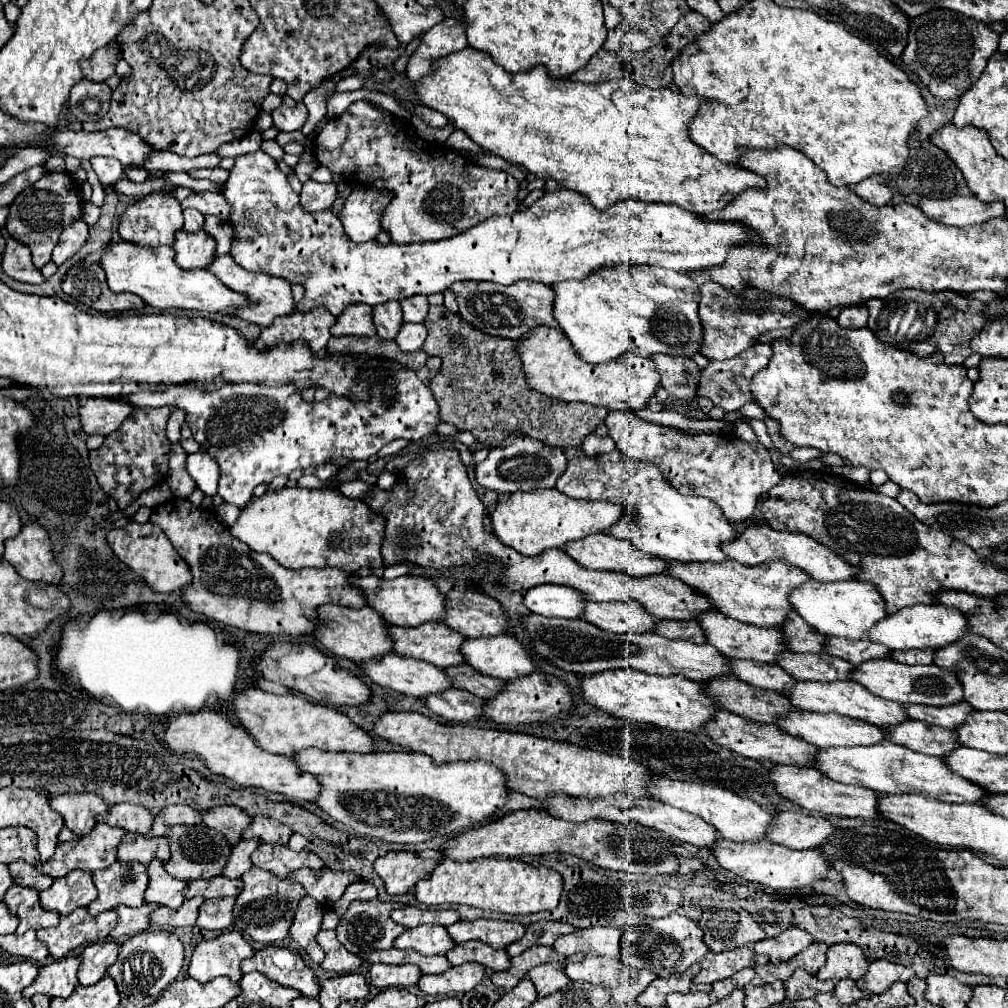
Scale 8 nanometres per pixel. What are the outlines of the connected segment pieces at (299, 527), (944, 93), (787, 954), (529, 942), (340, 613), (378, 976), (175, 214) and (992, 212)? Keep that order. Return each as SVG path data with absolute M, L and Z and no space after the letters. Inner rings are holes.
M281 488L265 492L247 504L231 526L231 534L255 552L271 554L281 566L299 570L307 566L335 566L345 572L361 568L383 568L381 544L385 538L385 518L373 512L363 500L351 500L339 490Z
M937 8L909 20L907 46L901 60L921 78L933 96L949 100L959 98L971 82L977 80L977 76L985 70L989 56L995 54L997 48L999 34L991 30L989 24L947 8Z
M789 928L775 938L765 938L753 944L753 950L759 950L759 954L767 954L773 964L779 964L779 962L791 960L809 944L813 944L813 936L809 932L801 928Z
M535 922L535 924L527 926L527 932L519 942L513 942L507 948L507 954L509 956L519 956L523 950L527 950L531 946L537 946L537 944L551 948L559 936L565 936L565 934L571 934L571 932L575 932L575 926L571 926L571 924Z
M323 606L323 610L319 610L319 616L323 616L325 622L317 640L337 656L349 658L353 662L367 662L395 652L395 642L389 634L391 624L387 624L383 616L379 616L379 612L369 606L365 606L363 610L339 610L339 606Z
M371 964L371 982L377 988L407 988L415 986L421 978L419 966L403 964L403 966L387 966L387 964Z
M167 190L153 192L133 202L119 220L119 236L125 242L137 244L137 246L161 246L161 244L171 246L171 242L175 242L175 230L181 230L181 228L183 228L183 208L179 200L173 196L173 192L167 192Z
M955 196L947 200L927 200L919 202L919 208L927 216L947 222L951 226L971 226L983 222L987 216L1003 216L1003 202L981 202L977 196Z

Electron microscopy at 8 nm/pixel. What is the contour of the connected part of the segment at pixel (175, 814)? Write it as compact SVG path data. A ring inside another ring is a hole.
M175 804L175 806L167 806L163 808L157 816L155 816L155 824L149 832L149 836L165 836L167 830L175 824L187 824L187 826L195 826L201 822L201 812L197 812L195 808L191 806L181 806L181 804Z

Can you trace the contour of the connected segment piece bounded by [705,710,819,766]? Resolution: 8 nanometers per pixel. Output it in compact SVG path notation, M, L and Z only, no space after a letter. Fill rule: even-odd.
M721 710L709 722L709 726L705 726L705 730L713 738L713 742L719 742L719 744L727 746L729 750L733 750L741 756L753 758L753 760L761 760L761 762L769 762L769 764L787 764L787 766L815 766L817 764L819 748L815 744L809 744L799 736L791 736L773 724L751 722L743 716L737 716L727 710Z

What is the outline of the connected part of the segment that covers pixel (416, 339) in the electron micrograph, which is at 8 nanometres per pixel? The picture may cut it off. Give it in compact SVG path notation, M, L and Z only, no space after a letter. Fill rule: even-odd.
M405 324L401 328L401 332L397 334L395 342L399 344L401 350L413 352L413 350L423 348L425 338L427 338L427 328L423 324Z

